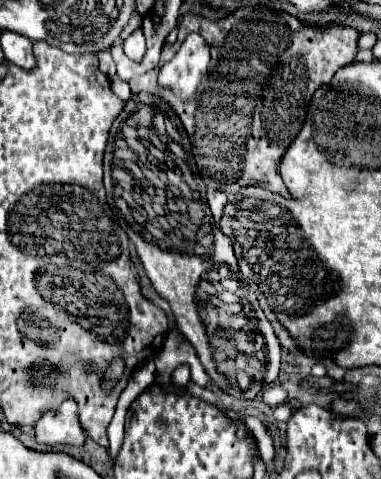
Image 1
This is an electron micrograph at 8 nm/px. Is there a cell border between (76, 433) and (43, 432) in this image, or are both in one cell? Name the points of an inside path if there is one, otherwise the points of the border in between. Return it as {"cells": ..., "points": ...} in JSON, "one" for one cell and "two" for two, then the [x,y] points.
{"cells":"one","points":[[62,430]]}

